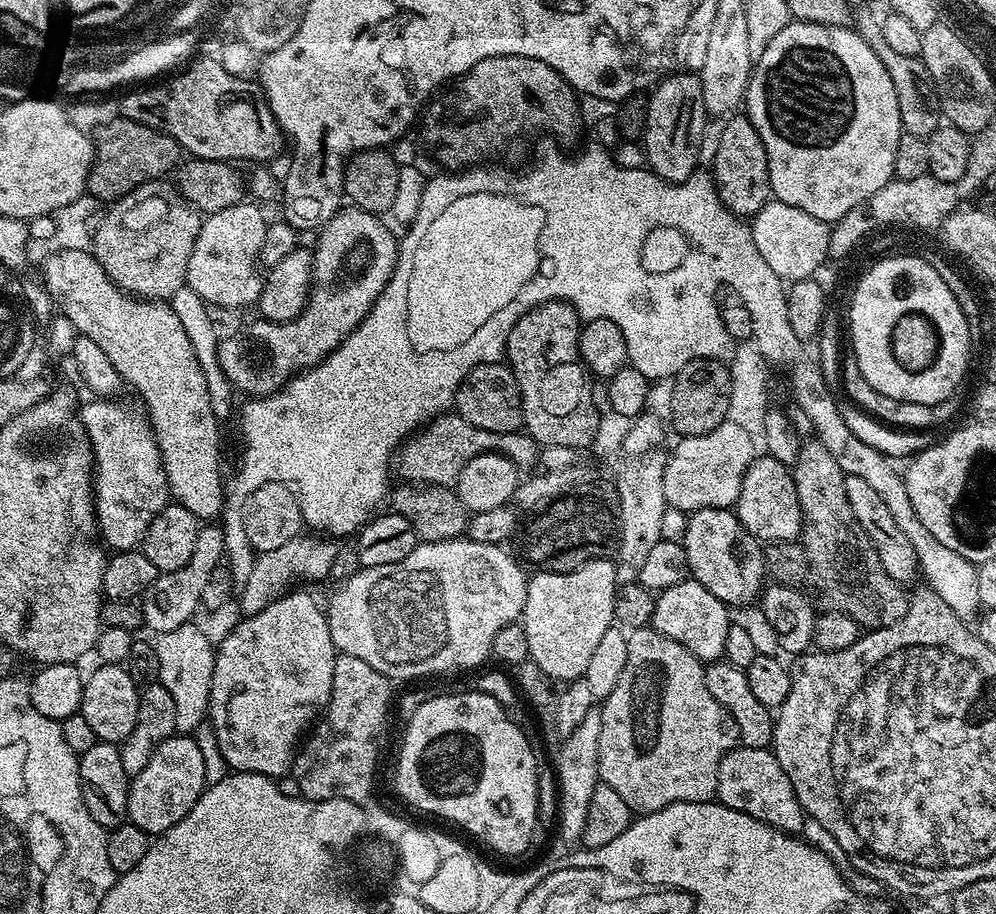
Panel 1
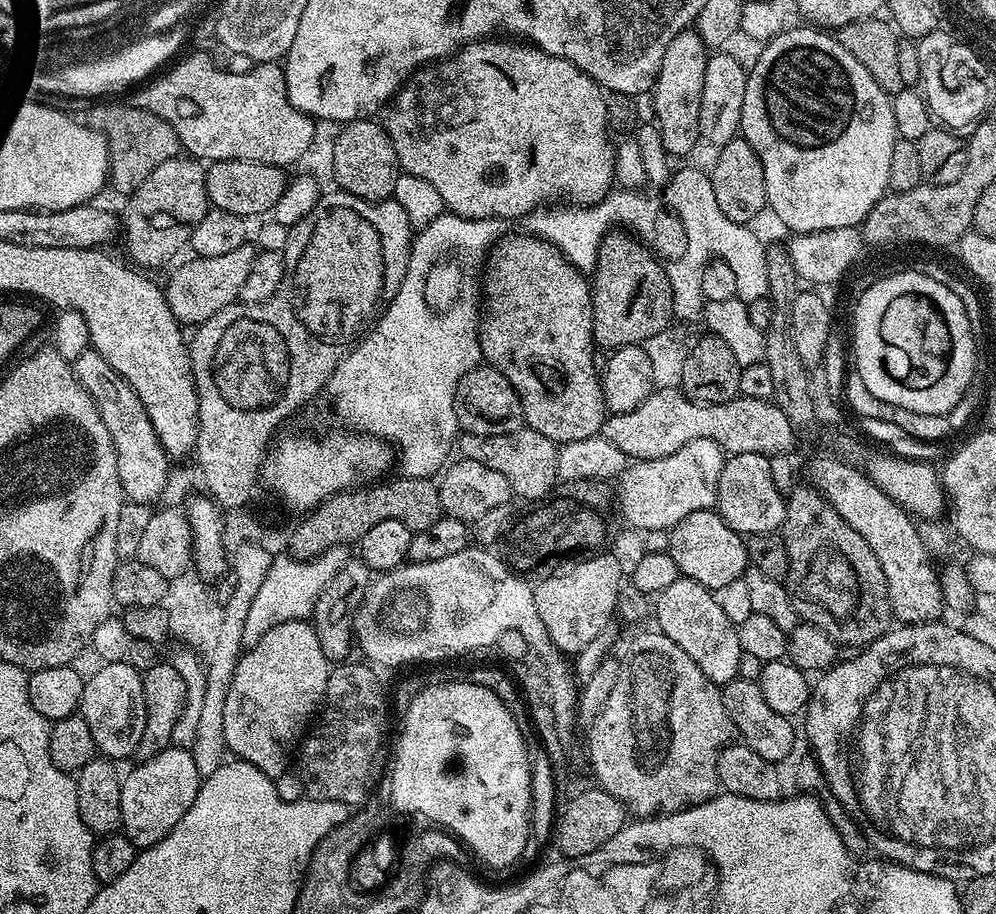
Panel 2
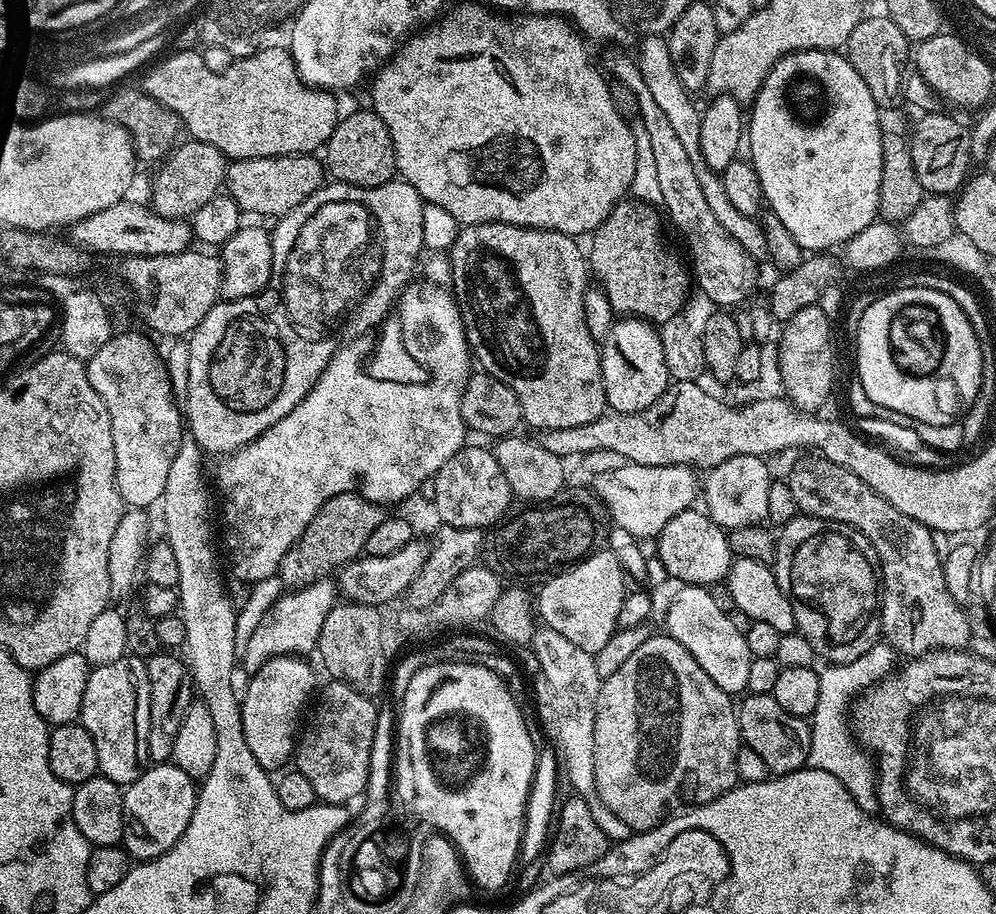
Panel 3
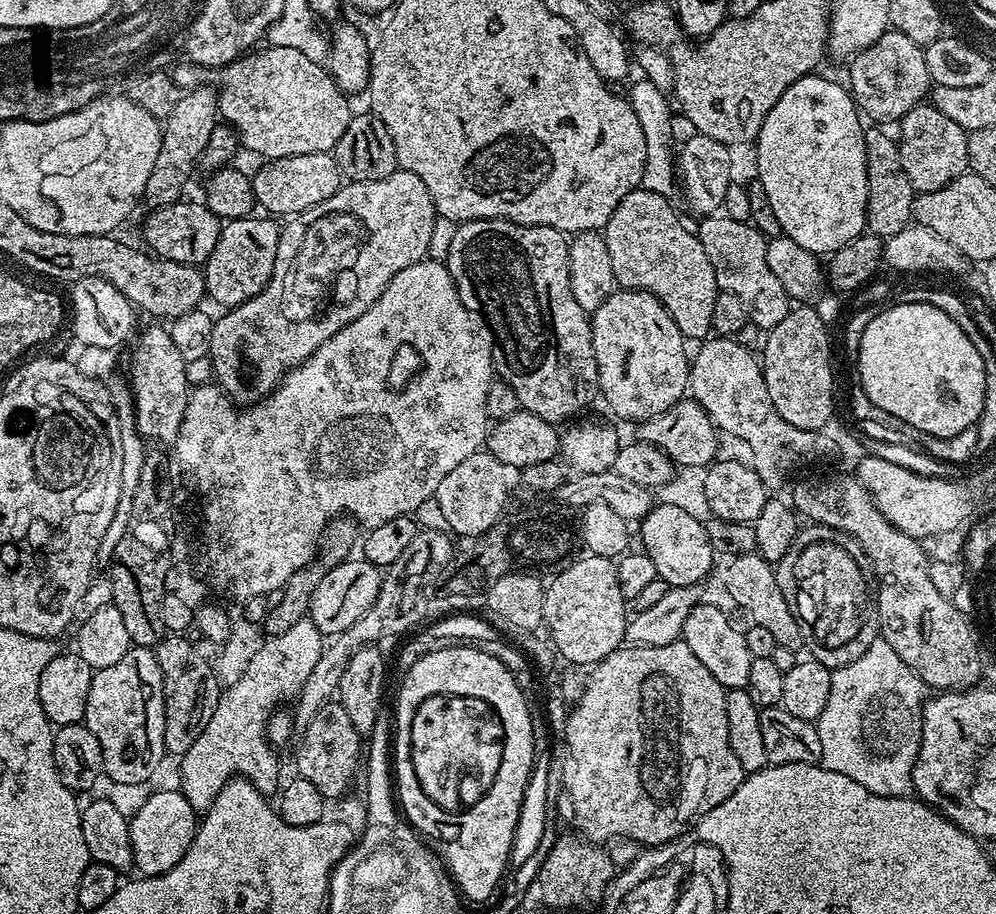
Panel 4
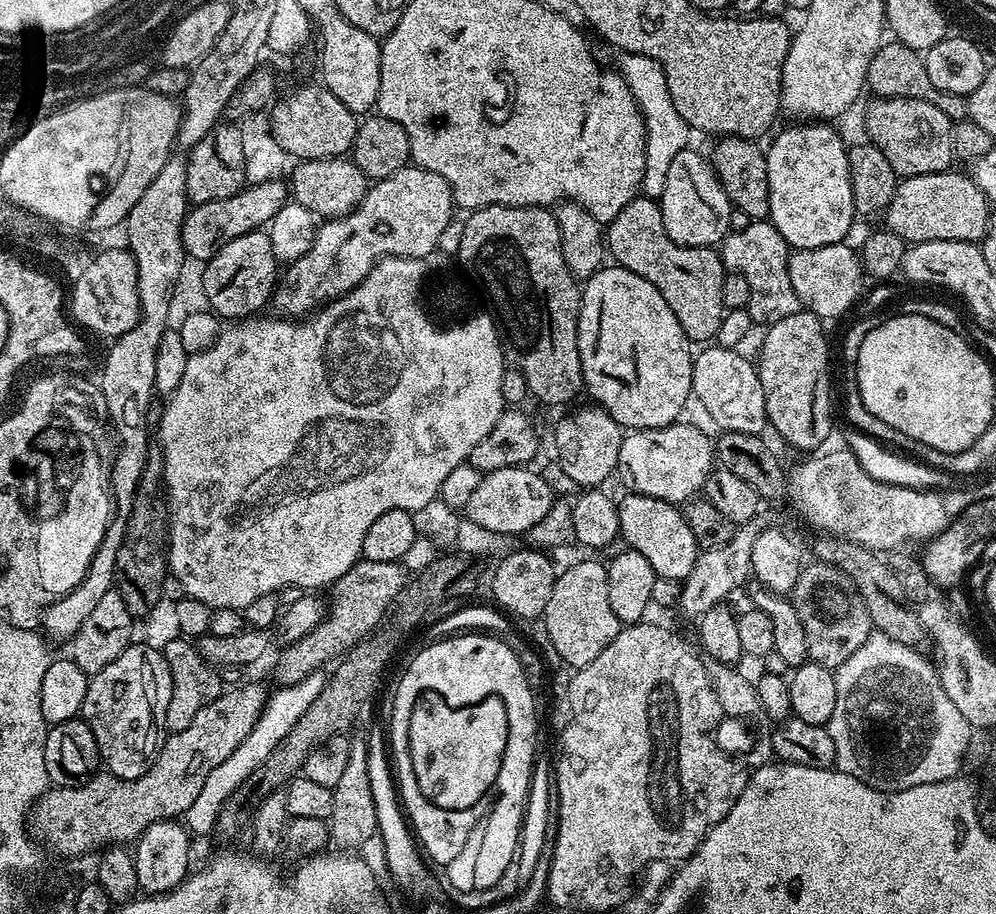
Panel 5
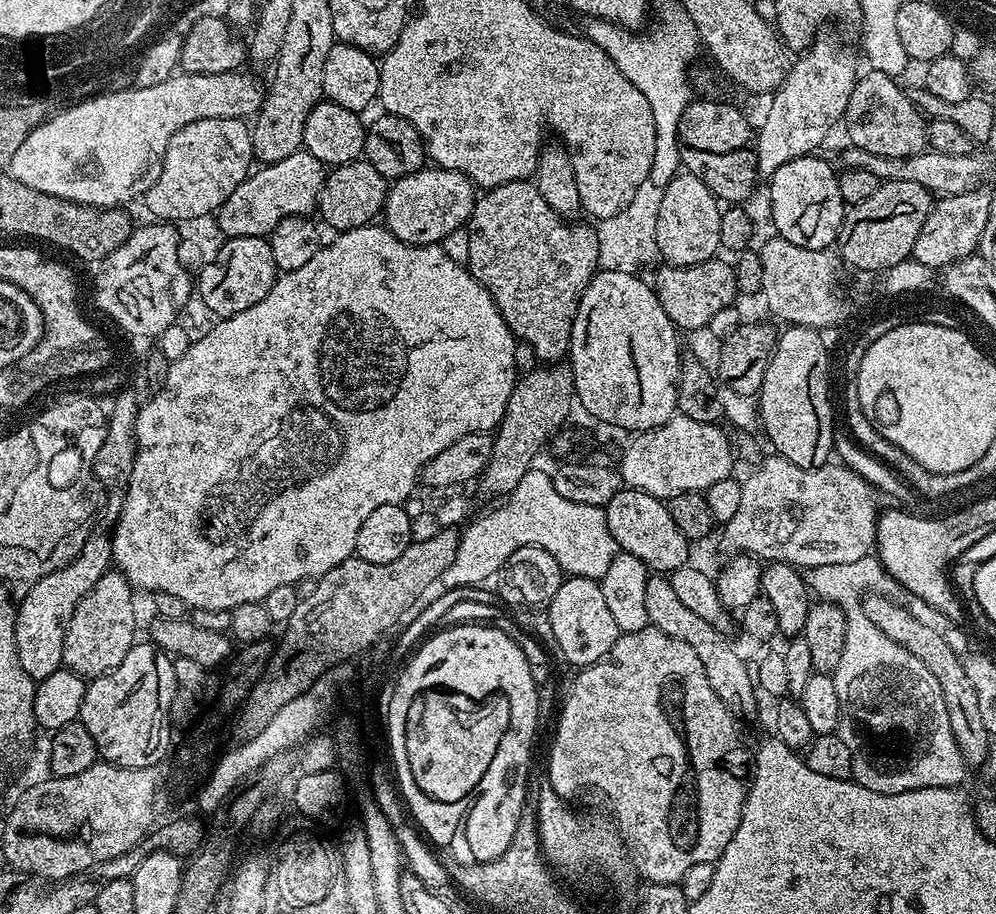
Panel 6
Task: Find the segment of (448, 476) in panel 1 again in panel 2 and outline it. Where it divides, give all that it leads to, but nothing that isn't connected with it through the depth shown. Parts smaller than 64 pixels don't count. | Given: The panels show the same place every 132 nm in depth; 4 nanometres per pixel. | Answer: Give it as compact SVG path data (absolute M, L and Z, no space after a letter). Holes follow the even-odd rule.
M522 427L510 434L494 434L479 436L464 432L459 437L459 455L466 460L482 462L482 466L490 466L490 470L498 470L506 482L510 482L513 497L521 496L524 500L540 502L553 495L552 487L558 484L558 445L546 434L538 434L538 430Z

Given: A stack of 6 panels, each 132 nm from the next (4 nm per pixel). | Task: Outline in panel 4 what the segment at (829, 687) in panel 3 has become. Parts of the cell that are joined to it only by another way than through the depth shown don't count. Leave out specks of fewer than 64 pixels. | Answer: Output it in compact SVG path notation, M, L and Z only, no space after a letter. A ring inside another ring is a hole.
M878 638L854 662L833 671L830 702L815 721L822 742L820 764L854 778L870 794L902 796L912 788L912 771L920 749L920 717L926 685L898 658L894 646Z

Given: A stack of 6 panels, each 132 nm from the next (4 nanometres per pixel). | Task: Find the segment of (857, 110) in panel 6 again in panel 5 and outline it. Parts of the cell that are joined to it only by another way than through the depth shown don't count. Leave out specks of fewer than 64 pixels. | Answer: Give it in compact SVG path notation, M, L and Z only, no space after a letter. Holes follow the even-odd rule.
M886 96L873 99L868 113L864 116L864 128L868 131L867 139L876 144L882 154L894 166L897 177L917 176L946 172L953 167L952 125L954 121L938 106L918 98Z

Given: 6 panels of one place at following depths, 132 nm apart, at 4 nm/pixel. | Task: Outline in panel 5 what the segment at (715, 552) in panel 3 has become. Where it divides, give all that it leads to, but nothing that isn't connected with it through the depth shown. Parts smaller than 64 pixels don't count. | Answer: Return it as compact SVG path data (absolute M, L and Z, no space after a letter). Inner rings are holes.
M632 492L626 495L624 501L620 500L618 507L620 513L620 533L625 545L631 551L642 554L646 562L655 570L657 576L662 578L674 578L683 581L694 570L694 562L698 555L698 549L694 542L694 534L690 534L690 526L686 526L686 518L683 511L675 503L668 503L656 497L643 496L642 493Z

